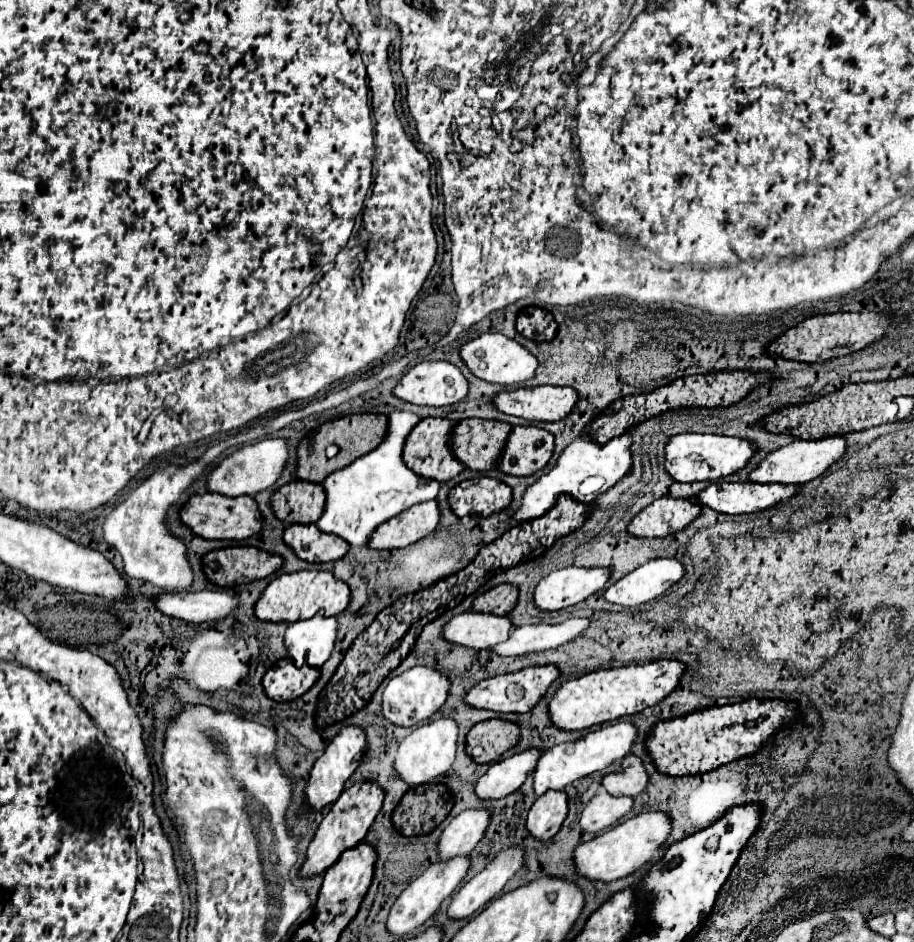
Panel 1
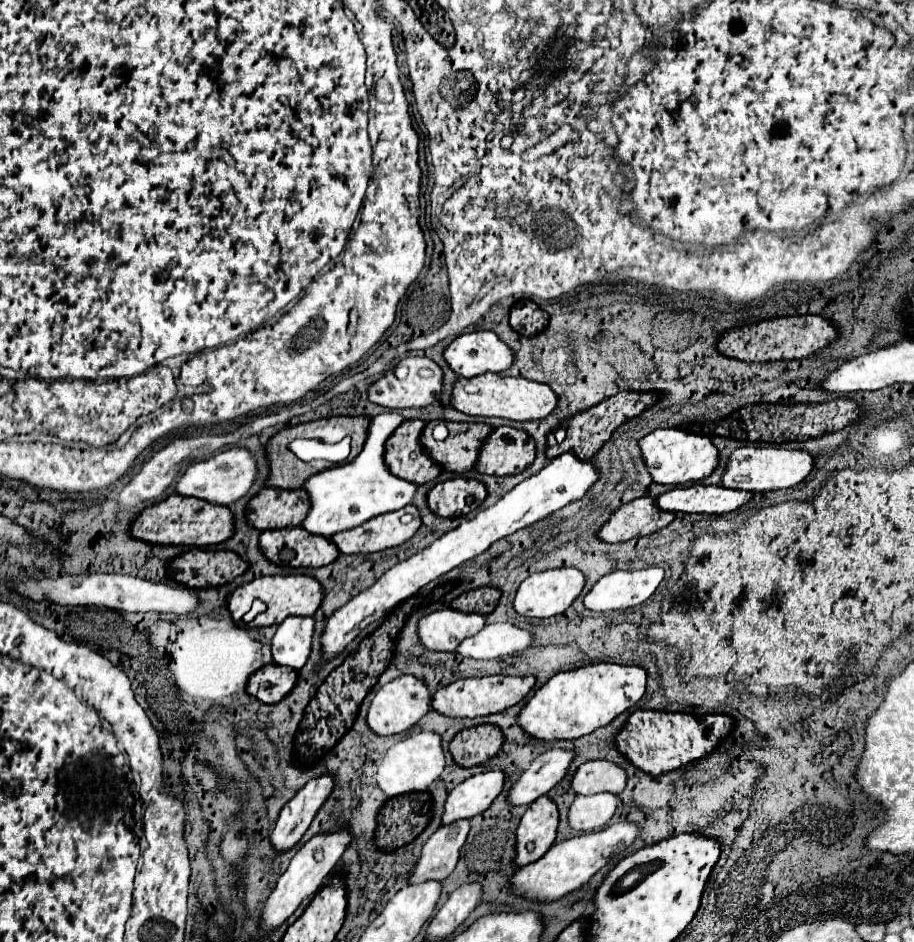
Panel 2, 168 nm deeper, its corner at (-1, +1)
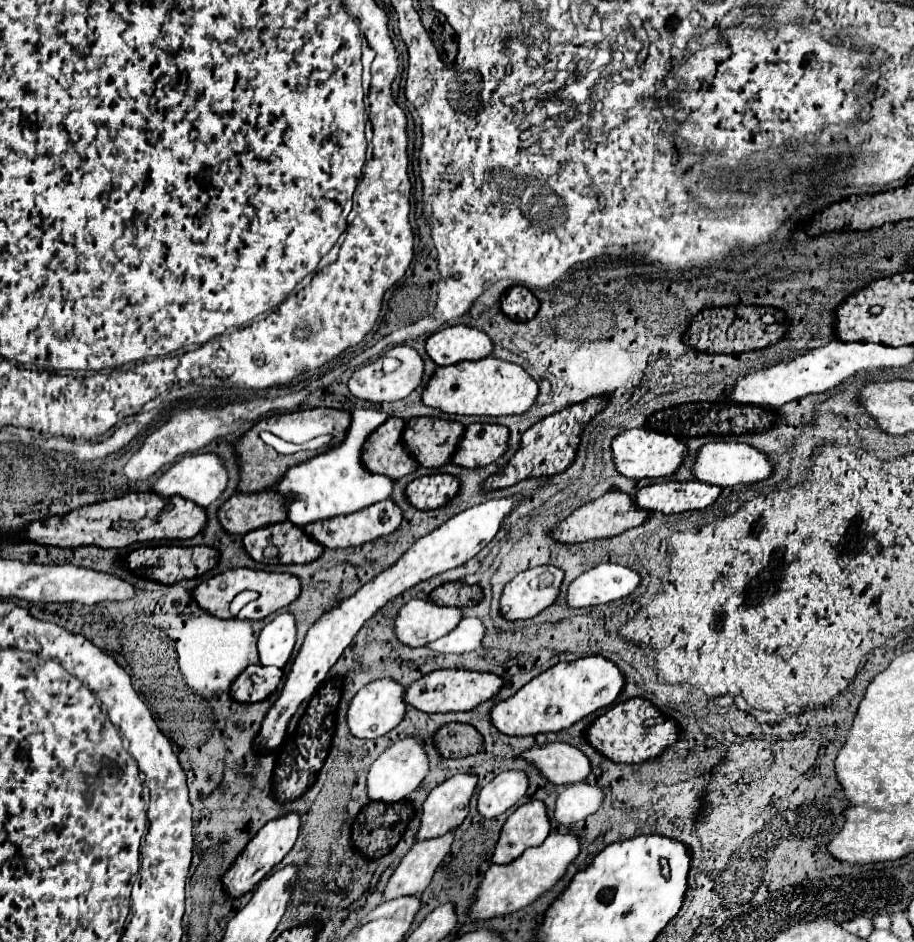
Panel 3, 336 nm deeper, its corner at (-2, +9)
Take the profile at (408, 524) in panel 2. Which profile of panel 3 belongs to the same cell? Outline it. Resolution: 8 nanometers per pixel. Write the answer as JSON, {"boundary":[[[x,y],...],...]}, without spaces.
{"boundary":[[[386,499],[386,501],[374,503],[366,509],[360,509],[358,513],[350,513],[346,517],[330,517],[330,521],[314,521],[314,525],[304,525],[302,531],[326,549],[354,547],[354,545],[362,545],[366,541],[374,541],[380,535],[390,535],[394,529],[398,529],[400,521],[402,521],[402,511],[390,499]]]}

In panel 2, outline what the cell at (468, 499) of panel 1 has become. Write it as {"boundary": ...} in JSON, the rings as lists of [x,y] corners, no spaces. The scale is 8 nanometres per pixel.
{"boundary":[[[449,479],[429,491],[429,507],[441,517],[467,515],[487,499],[485,483],[477,479]]]}

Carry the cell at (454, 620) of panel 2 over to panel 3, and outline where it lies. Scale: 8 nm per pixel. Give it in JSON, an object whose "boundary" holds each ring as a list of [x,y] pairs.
{"boundary":[[[414,599],[402,605],[392,625],[394,635],[402,645],[424,647],[426,643],[450,633],[460,619],[462,611],[456,607],[438,607],[428,599]]]}

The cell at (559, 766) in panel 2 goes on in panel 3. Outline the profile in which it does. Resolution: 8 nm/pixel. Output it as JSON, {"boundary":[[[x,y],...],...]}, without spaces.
{"boundary":[[[504,771],[496,775],[488,785],[484,785],[478,793],[478,813],[486,819],[502,815],[520,797],[526,795],[528,777],[522,771]]]}

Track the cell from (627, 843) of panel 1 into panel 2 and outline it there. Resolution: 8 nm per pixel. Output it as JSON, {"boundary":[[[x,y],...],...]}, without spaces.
{"boundary":[[[621,821],[615,825],[605,827],[603,831],[579,835],[573,839],[567,839],[563,843],[553,845],[541,859],[535,863],[529,863],[513,875],[513,891],[519,895],[525,895],[529,899],[541,899],[541,901],[553,901],[559,899],[583,885],[589,883],[589,879],[601,871],[615,855],[625,851],[635,843],[635,839],[641,835],[641,827],[637,823]]]}

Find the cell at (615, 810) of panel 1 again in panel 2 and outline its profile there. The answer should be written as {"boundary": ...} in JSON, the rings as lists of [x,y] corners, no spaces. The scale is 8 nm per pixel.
{"boundary":[[[613,793],[577,795],[569,811],[569,825],[577,831],[593,831],[603,827],[613,817],[619,803],[619,797]]]}

